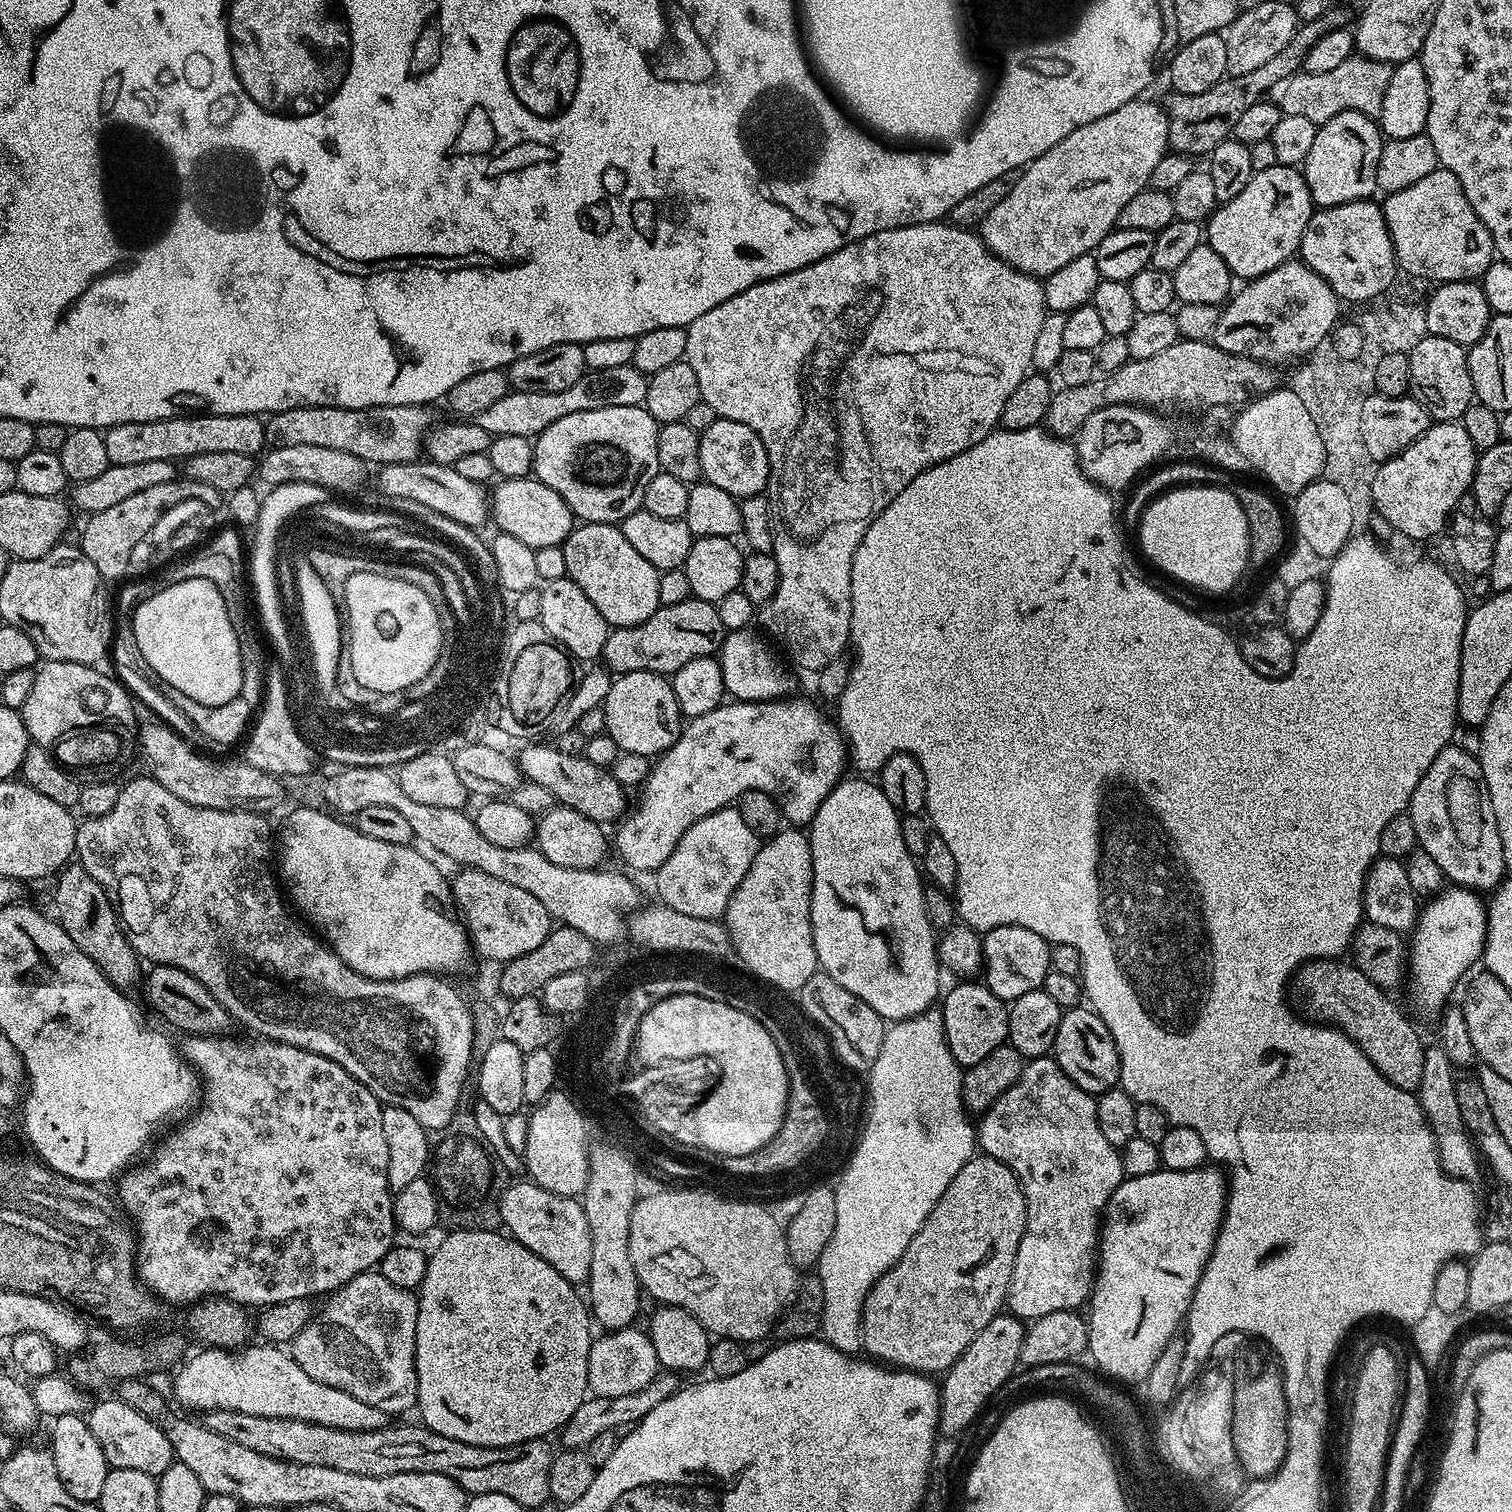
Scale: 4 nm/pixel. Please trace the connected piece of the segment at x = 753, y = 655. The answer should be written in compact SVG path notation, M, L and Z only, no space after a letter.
M746 627L728 632L720 646L718 659L724 679L725 693L736 702L741 700L753 702L758 700L783 700L791 697L795 693L792 691L796 688L796 680L792 677L793 669L783 659L780 661L768 649L767 642L762 637L755 636L752 631L751 627Z

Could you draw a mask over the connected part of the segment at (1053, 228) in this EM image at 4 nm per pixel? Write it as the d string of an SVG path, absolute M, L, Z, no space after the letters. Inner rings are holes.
M1137 98L1118 106L1118 110L1106 114L1106 118L1094 118L1086 126L1078 126L1058 146L1050 146L1023 169L1014 190L994 206L978 224L978 235L992 255L1027 276L1043 278L1054 274L1066 262L1089 255L1106 234L1116 228L1122 206L1134 198L1143 188L1149 187L1154 166L1162 162L1168 146L1168 114L1149 98Z

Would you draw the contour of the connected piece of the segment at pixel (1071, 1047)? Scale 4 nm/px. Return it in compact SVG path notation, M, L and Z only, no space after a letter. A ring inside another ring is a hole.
M1091 1007L1069 1008L1058 1022L1051 1055L1062 1066L1065 1074L1082 1090L1093 1094L1108 1092L1120 1083L1120 1055L1118 1046L1106 1030L1106 1022Z

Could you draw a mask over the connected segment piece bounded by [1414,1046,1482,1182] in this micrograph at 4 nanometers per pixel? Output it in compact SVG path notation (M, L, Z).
M1442 1046L1435 1047L1425 1047L1420 1087L1416 1089L1414 1095L1420 1101L1424 1119L1427 1120L1428 1127L1432 1129L1436 1139L1436 1159L1440 1161L1444 1173L1459 1180L1476 1182L1480 1176L1480 1168L1482 1172L1482 1160L1474 1147L1472 1137L1464 1127L1462 1114L1458 1110L1458 1098L1456 1097L1458 1076L1457 1073L1452 1073L1455 1072L1454 1066L1446 1050Z

